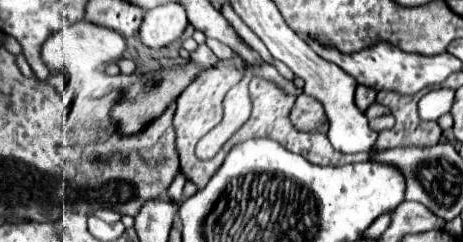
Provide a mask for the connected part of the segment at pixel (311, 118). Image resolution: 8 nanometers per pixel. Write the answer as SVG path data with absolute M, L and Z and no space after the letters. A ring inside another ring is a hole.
M305 94L297 96L291 110L291 122L301 132L327 132L327 120L321 112L321 104Z

